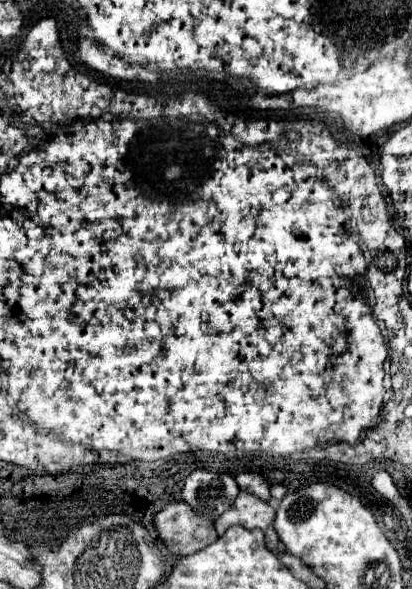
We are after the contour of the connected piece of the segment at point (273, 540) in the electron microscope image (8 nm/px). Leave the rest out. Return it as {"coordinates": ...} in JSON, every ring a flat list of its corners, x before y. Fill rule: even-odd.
{"coordinates":[[241,491,237,495,235,503,231,505,231,509,227,509,215,521,215,529,219,535,223,535,233,525,243,525,245,529,255,529,255,527,263,529,267,547,271,551,275,551,279,545,279,537,273,527,273,521,275,521,275,509,267,501,263,501,251,493]]}

